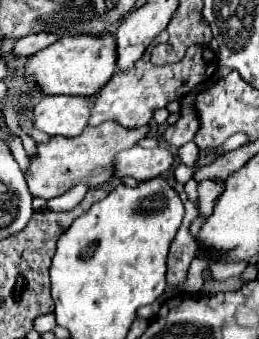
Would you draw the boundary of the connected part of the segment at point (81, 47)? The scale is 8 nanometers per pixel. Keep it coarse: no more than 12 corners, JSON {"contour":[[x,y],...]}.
{"contour":[[60,37],[24,79],[44,95],[88,97],[116,71],[116,41]]}

